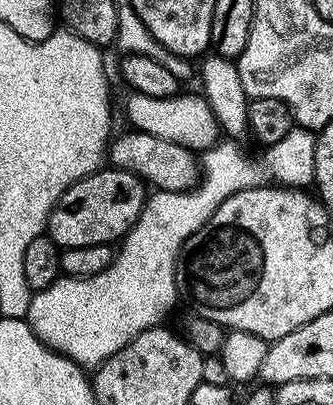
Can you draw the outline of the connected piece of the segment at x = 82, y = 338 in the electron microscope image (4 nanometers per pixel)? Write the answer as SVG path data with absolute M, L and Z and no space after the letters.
M299 125L276 142L274 146L268 147L263 153L259 163L244 156L241 144L236 141L220 141L216 146L208 148L202 155L202 178L195 187L188 191L157 191L153 190L144 200L144 208L127 235L119 244L118 250L113 254L112 264L102 273L85 279L69 279L61 277L56 279L41 291L35 292L28 306L26 322L32 327L32 331L52 351L66 356L85 369L95 369L102 366L107 359L114 357L122 345L134 341L138 333L146 329L163 324L164 314L178 303L178 288L176 286L176 263L180 260L180 250L184 242L230 197L239 191L245 191L251 187L258 187L272 182L278 182L283 186L293 186L304 189L314 183L315 177L315 145L317 134L306 127Z

